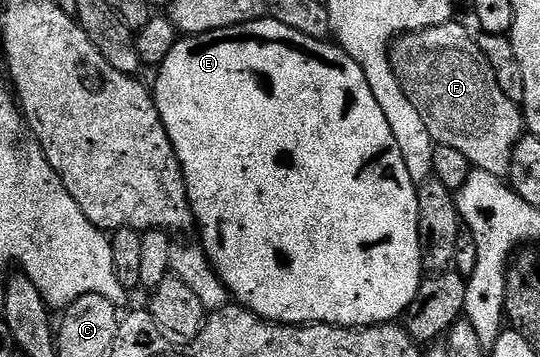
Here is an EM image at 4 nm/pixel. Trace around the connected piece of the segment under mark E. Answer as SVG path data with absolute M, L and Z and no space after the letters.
M266 17L231 29L178 38L175 49L167 53L167 61L156 68L155 75L157 80L151 83L151 94L185 175L195 227L198 232L201 230L200 246L218 278L240 306L260 319L291 327L326 323L332 327L360 329L391 323L406 314L423 280L418 184L414 183L411 173L407 173L407 161L403 161L403 153L399 153L395 133L391 133L391 125L387 125L387 117L383 117L383 109L379 109L379 101L375 101L375 93L371 93L363 69L341 46L324 39L312 39Z

